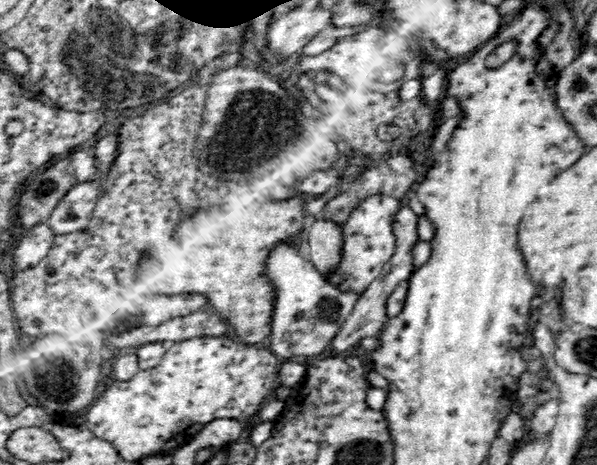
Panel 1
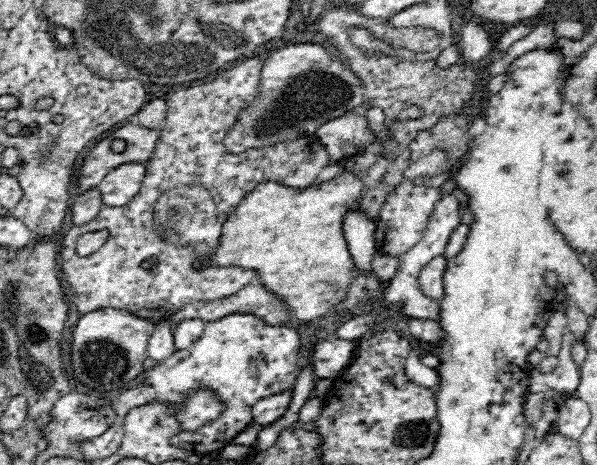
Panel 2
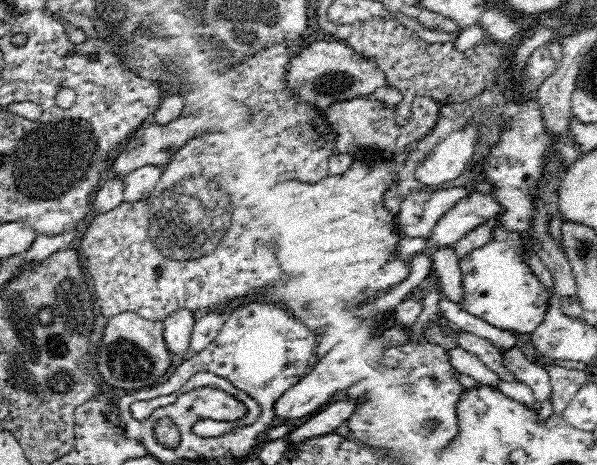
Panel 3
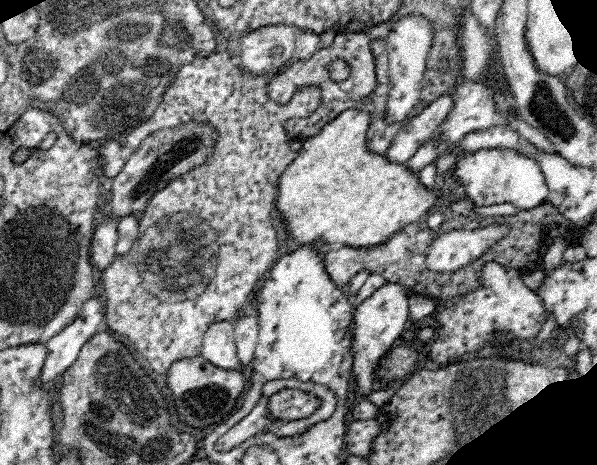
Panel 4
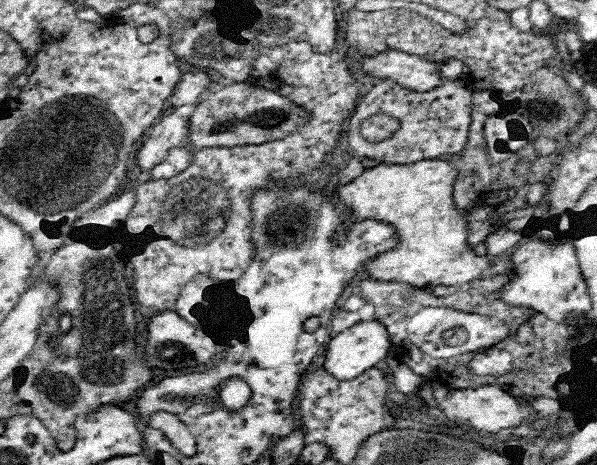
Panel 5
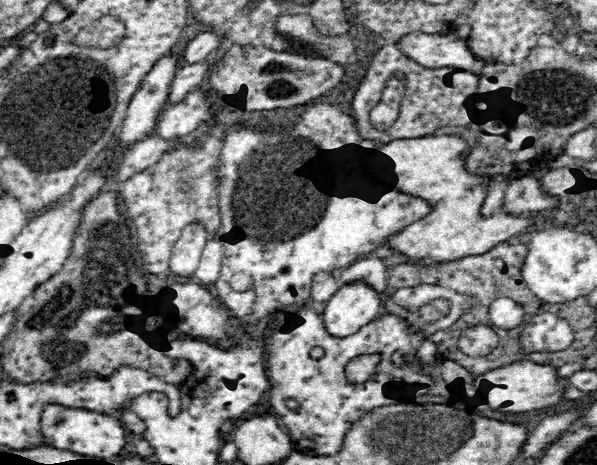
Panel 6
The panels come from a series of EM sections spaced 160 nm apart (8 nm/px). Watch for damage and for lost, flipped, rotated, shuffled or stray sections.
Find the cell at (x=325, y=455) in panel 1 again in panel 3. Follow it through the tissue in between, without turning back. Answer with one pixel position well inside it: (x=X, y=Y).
(x=409, y=398)

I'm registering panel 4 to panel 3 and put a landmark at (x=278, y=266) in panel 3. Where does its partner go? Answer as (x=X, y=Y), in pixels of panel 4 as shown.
(x=274, y=262)

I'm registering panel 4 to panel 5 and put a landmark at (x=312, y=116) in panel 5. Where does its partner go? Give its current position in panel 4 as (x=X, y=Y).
(x=241, y=115)

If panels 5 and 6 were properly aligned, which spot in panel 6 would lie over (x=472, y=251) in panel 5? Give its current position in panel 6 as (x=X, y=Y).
(x=456, y=231)

